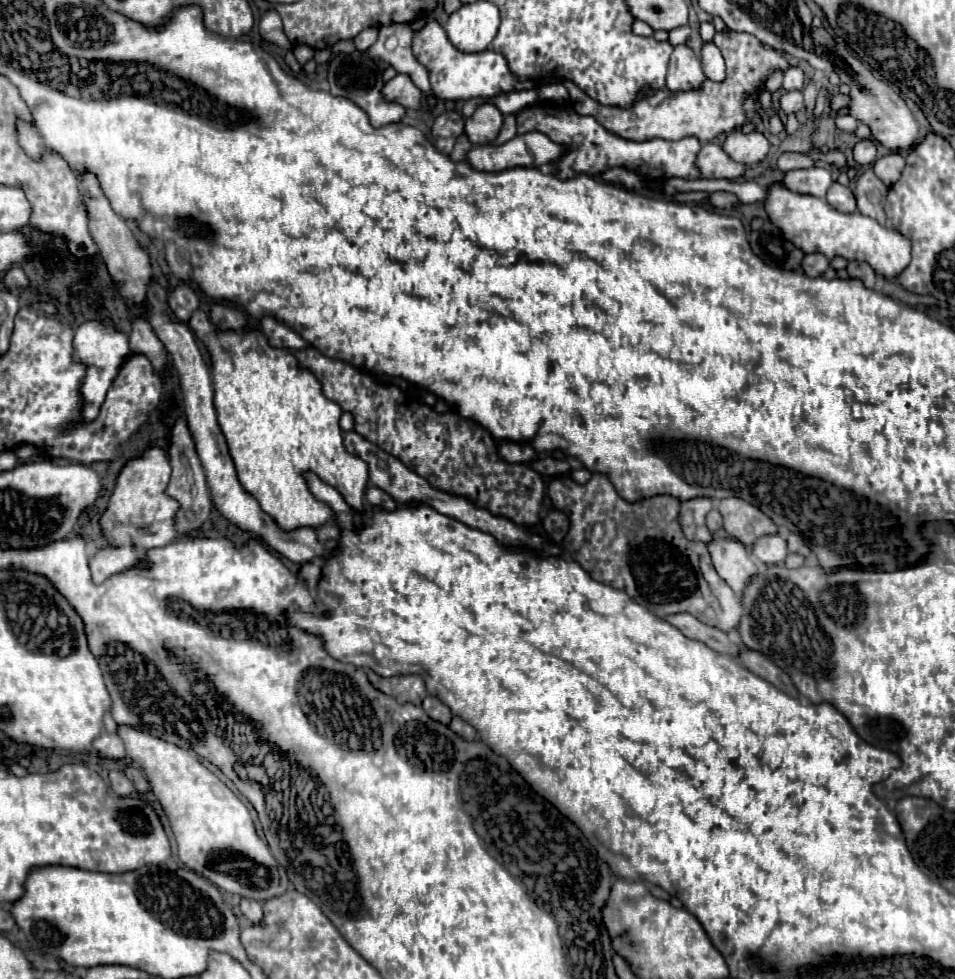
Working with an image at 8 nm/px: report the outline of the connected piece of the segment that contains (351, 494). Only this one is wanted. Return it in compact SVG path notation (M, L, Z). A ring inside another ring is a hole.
M196 309L192 313L188 325L194 335L208 345L208 351L212 355L214 407L218 413L218 423L226 437L230 457L236 465L238 481L242 483L246 493L252 493L252 497L260 501L260 509L264 509L264 513L268 513L280 525L280 529L288 531L300 529L300 525L318 529L330 519L334 519L336 515L332 507L324 501L318 501L312 495L308 481L304 479L304 475L312 471L324 483L332 485L344 497L352 511L362 513L364 495L368 487L368 463L346 451L342 429L338 425L342 409L340 405L336 405L336 401L322 395L318 379L310 371L300 369L298 361L288 349L270 347L264 333L258 329L216 333L212 323L208 321L208 315L202 309Z

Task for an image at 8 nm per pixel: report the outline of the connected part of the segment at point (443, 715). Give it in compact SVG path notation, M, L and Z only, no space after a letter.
M428 695L428 697L424 699L422 707L424 707L424 711L426 711L434 721L440 721L440 723L448 725L450 719L452 719L452 711L450 711L438 697L434 697L434 695Z

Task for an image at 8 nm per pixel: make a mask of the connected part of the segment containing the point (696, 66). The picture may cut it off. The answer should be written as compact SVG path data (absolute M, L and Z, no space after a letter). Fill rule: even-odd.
M688 45L674 47L666 75L666 87L676 93L676 91L700 89L704 81L706 75L702 71L702 61L694 55L694 51Z

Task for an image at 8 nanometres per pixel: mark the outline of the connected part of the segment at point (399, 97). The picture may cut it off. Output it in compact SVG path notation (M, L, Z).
M398 73L384 85L384 99L396 101L406 109L418 109L422 105L422 93L408 75Z

